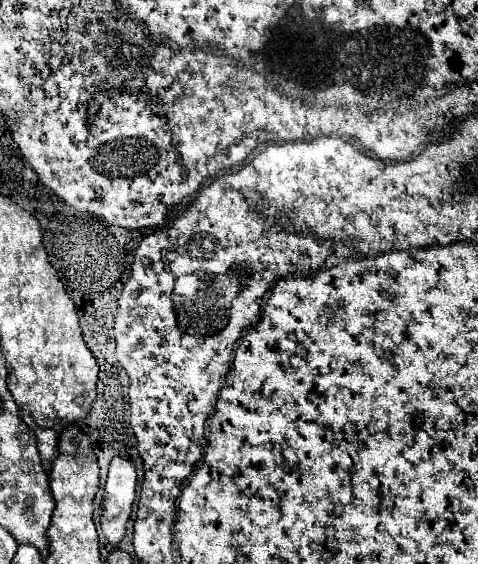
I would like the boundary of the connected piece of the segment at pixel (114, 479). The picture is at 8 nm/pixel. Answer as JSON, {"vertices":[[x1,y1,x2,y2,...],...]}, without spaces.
{"vertices":[[115,457,109,465,109,475,103,493,103,511,101,511,101,529,111,543,119,547,125,535,125,523,131,515,131,505,135,501,137,473,129,459]]}

